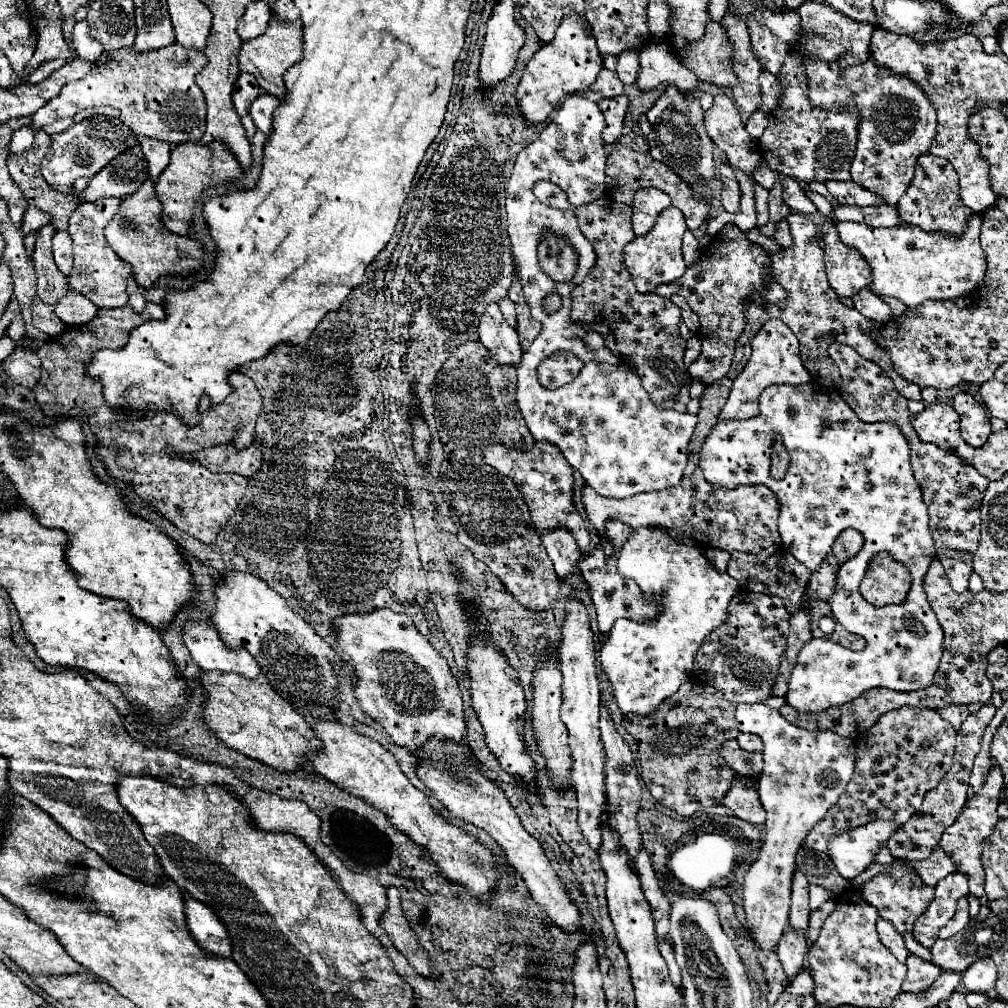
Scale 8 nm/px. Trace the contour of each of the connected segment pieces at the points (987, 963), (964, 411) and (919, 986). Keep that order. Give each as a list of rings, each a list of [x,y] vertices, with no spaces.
[[[992,958],[976,960],[966,972],[962,972],[962,982],[968,992],[990,994],[996,986],[996,964]]]
[[[958,392],[954,396],[952,408],[960,416],[962,438],[974,448],[982,446],[990,434],[990,424],[986,422],[986,408],[982,408],[982,404],[978,404],[970,392]]]
[[[908,954],[906,966],[908,972],[902,984],[904,992],[924,992],[926,986],[930,986],[940,976],[940,970],[932,962],[926,962],[914,954]]]

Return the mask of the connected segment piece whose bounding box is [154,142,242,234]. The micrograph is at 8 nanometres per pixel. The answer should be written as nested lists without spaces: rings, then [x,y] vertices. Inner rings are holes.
[[[184,142],[172,148],[170,164],[156,180],[156,198],[162,204],[162,222],[174,234],[186,234],[192,224],[192,210],[196,198],[206,190],[222,182],[234,182],[242,176],[242,168],[230,148],[222,142]]]

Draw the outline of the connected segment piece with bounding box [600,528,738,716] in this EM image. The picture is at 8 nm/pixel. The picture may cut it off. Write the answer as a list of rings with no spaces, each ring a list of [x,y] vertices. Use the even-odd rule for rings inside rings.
[[[638,528],[624,544],[618,556],[618,572],[624,578],[632,578],[642,588],[644,596],[652,600],[662,600],[664,612],[646,624],[634,624],[634,620],[618,620],[610,630],[608,642],[600,648],[600,668],[612,684],[612,694],[616,698],[622,714],[638,714],[650,716],[666,698],[670,698],[692,674],[694,652],[698,652],[702,640],[726,620],[726,608],[732,596],[738,592],[738,582],[728,574],[722,576],[698,556],[698,548],[702,548],[696,540],[682,536],[680,532],[668,528]]]

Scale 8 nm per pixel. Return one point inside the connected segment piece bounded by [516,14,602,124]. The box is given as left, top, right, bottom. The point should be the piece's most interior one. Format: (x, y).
(570, 63)

